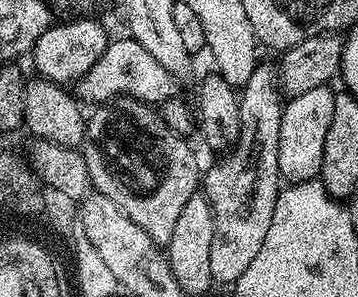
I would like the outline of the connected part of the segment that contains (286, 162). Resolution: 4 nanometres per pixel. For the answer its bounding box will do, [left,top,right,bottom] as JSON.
[279,86,335,184]

